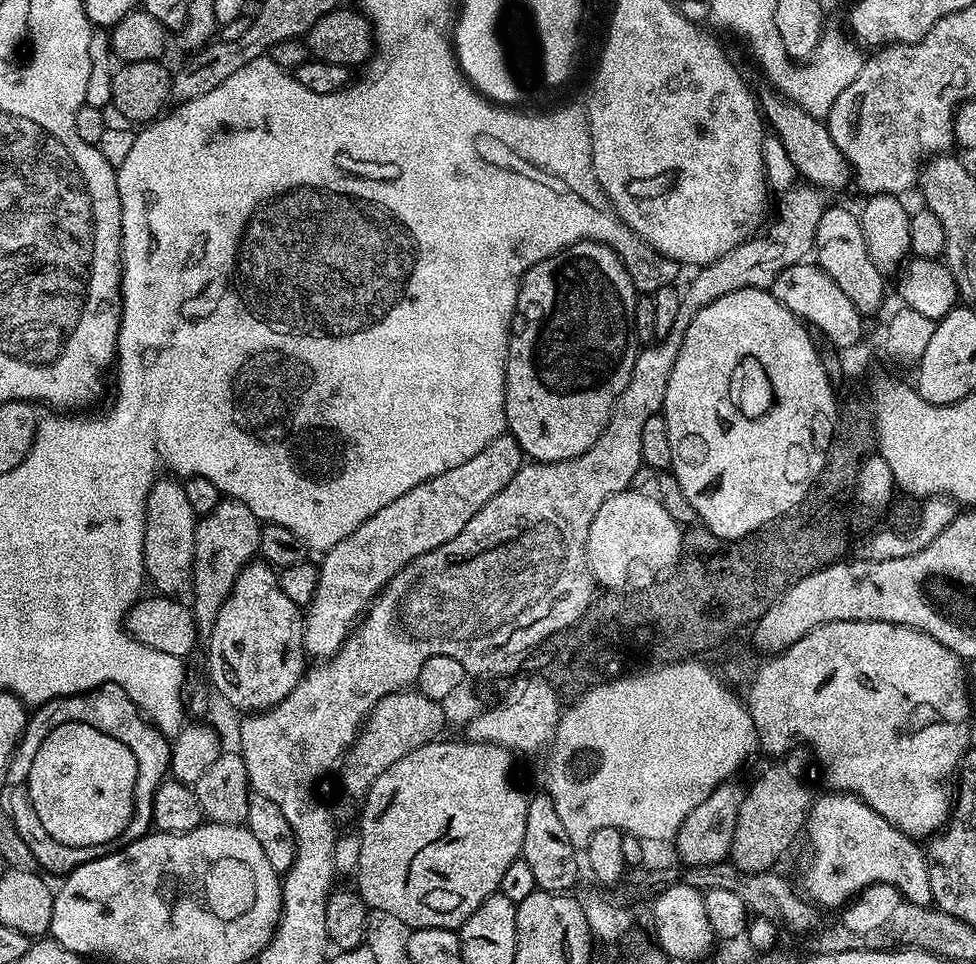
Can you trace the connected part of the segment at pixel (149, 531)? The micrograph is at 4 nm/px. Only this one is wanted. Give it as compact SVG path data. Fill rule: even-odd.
M157 479L148 491L144 519L144 570L157 593L176 598L181 595L179 592L187 593L192 583L198 517L186 498L183 483L179 479L171 479Z

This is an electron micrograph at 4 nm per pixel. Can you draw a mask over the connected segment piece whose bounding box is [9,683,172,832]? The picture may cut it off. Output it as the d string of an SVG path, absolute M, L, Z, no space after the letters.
M116 683L101 684L90 691L59 696L46 704L39 705L29 715L23 734L12 752L9 765L11 767L18 765L21 758L24 760L23 763L32 764L40 745L46 740L46 735L50 730L57 729L66 722L82 722L83 725L91 726L94 730L101 731L102 734L118 739L118 742L121 742L134 754L136 776L132 795L132 816L144 816L144 829L150 832L153 827L154 794L171 771L171 739L162 734L155 724L143 716L135 702L126 694L126 690L122 690Z

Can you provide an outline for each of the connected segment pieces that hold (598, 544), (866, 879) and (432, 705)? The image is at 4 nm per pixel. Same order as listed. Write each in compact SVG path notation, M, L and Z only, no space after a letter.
M625 490L606 498L598 514L594 514L588 535L588 560L596 567L602 581L643 583L647 577L653 577L656 568L665 566L676 556L676 549L686 539L685 533L680 532L683 532L682 525L670 518L654 498Z
M851 792L827 793L815 801L806 821L808 857L800 872L803 895L813 905L836 908L847 905L872 884L892 884L901 897L915 904L932 904L928 861L913 837L898 830L878 810Z
M419 690L392 692L377 702L359 736L342 757L345 790L356 798L363 797L382 770L390 770L410 750L437 739L443 733L440 731L444 728L444 707L441 701L426 698Z

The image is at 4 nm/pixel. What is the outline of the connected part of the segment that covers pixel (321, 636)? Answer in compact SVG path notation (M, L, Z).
M505 434L494 438L494 442L490 442L490 446L486 446L486 450L482 450L478 454L474 454L474 458L470 458L470 462L462 462L462 466L454 466L454 470L446 470L442 474L438 474L434 478L430 478L426 482L422 482L418 486L414 486L414 490L410 490L406 494L402 494L402 498L398 498L394 502L390 502L390 506L386 506L382 510L378 510L378 514L374 514L366 522L362 522L362 526L358 526L358 530L354 530L354 534L350 534L346 538L342 538L342 542L338 542L333 548L327 549L323 553L324 561L319 561L318 567L318 590L314 590L314 598L306 606L304 612L304 650L309 657L320 656L316 658L327 658L333 656L334 653L340 651L340 647L346 642L346 638L352 633L352 629L356 627L358 621L367 613L371 603L384 591L384 587L389 584L409 564L412 560L417 560L422 554L426 554L432 550L438 550L438 546L442 546L446 542L450 542L450 538L454 538L461 530L470 522L470 518L474 518L474 514L478 514L478 510L482 510L482 506L486 502L490 502L490 498L494 498L494 494L498 494L498 490L502 490L502 486L506 486L506 482L510 482L510 478L514 478L514 474L518 474L518 470L523 468L526 463L524 451L518 446L518 442L510 434Z

